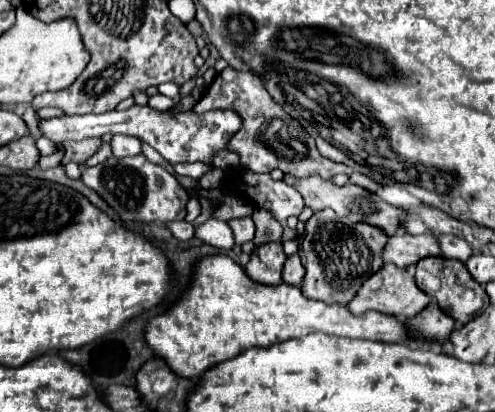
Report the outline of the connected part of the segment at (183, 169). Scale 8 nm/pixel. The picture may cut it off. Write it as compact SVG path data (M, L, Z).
M178 163L178 165L174 165L176 175L180 175L180 177L192 177L192 179L202 177L210 169L212 167L210 165L204 165L204 163Z

